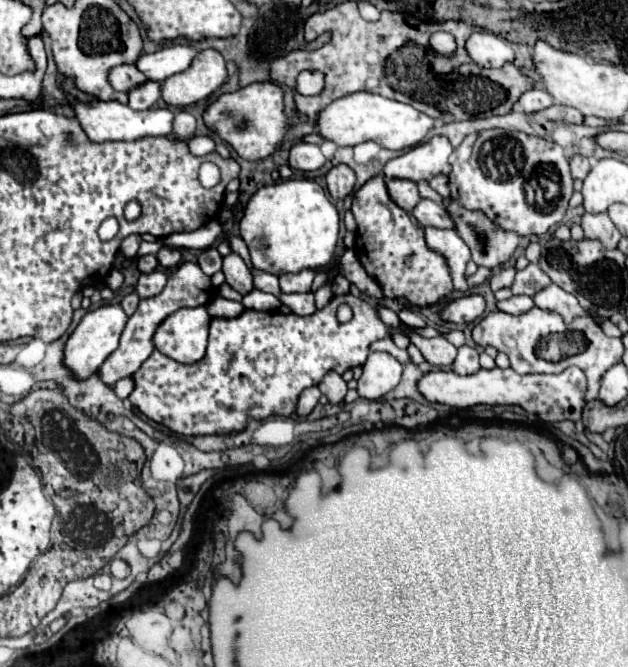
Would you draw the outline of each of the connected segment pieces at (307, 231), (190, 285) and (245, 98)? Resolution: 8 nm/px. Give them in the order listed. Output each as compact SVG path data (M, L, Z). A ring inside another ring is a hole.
M290 179L262 187L248 201L240 221L240 235L250 251L252 265L272 275L328 267L334 259L338 231L340 215L336 207L324 189L310 179Z
M180 263L178 269L168 277L168 283L164 287L164 291L156 297L150 299L142 299L136 313L128 319L122 335L120 335L120 345L114 353L110 353L106 357L106 361L100 367L100 379L106 385L114 385L118 379L130 377L134 375L140 365L144 363L144 359L148 359L148 355L154 351L154 343L152 343L152 335L158 329L158 325L172 315L174 311L178 311L180 307L198 307L204 305L206 301L210 301L214 297L214 287L210 283L210 277L196 265L196 263ZM208 295L208 297L206 297Z
M272 81L250 83L234 93L220 95L206 107L202 117L208 129L212 129L222 141L232 145L232 149L248 161L272 155L290 129L288 117L284 113L284 89Z

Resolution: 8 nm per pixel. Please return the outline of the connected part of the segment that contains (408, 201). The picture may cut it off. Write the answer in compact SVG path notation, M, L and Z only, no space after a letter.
M390 179L388 181L388 195L392 197L392 201L402 207L404 211L412 211L412 207L416 207L416 203L420 201L418 195L418 187L414 181L406 181L406 179Z

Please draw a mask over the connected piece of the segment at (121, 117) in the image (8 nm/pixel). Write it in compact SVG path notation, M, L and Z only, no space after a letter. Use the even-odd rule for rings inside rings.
M98 101L92 103L76 103L74 105L76 117L80 119L82 129L86 131L90 141L104 143L104 141L136 141L142 137L158 137L172 133L172 111L170 109L144 109L134 111L128 105L118 101Z

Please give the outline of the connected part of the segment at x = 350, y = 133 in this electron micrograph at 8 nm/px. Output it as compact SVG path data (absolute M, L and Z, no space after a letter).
M352 93L348 97L330 103L318 117L318 129L324 139L332 139L336 145L358 145L364 141L376 141L386 149L408 149L418 145L434 127L434 119L408 107L406 103L386 99L376 93Z

